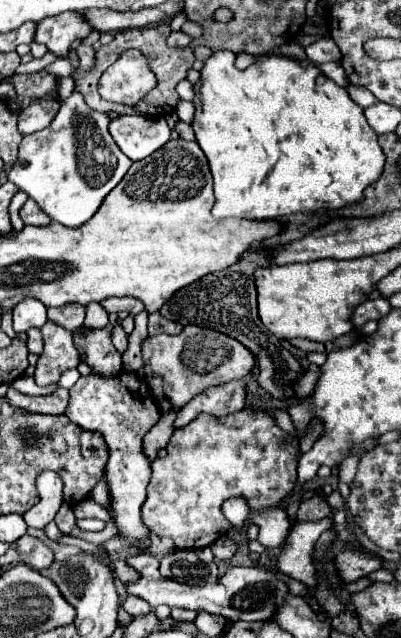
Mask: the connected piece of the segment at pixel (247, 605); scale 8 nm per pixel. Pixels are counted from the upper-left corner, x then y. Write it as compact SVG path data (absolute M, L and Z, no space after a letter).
M148 553L128 555L126 565L140 573L140 579L134 583L126 583L126 593L140 597L148 601L152 607L168 605L168 607L182 607L182 609L194 609L194 611L206 611L224 615L230 621L268 621L274 615L274 607L284 599L288 587L276 579L268 569L264 567L232 567L226 571L226 575L220 577L216 585L202 585L202 587L190 587L174 583L172 579L166 579L158 573L158 559Z

